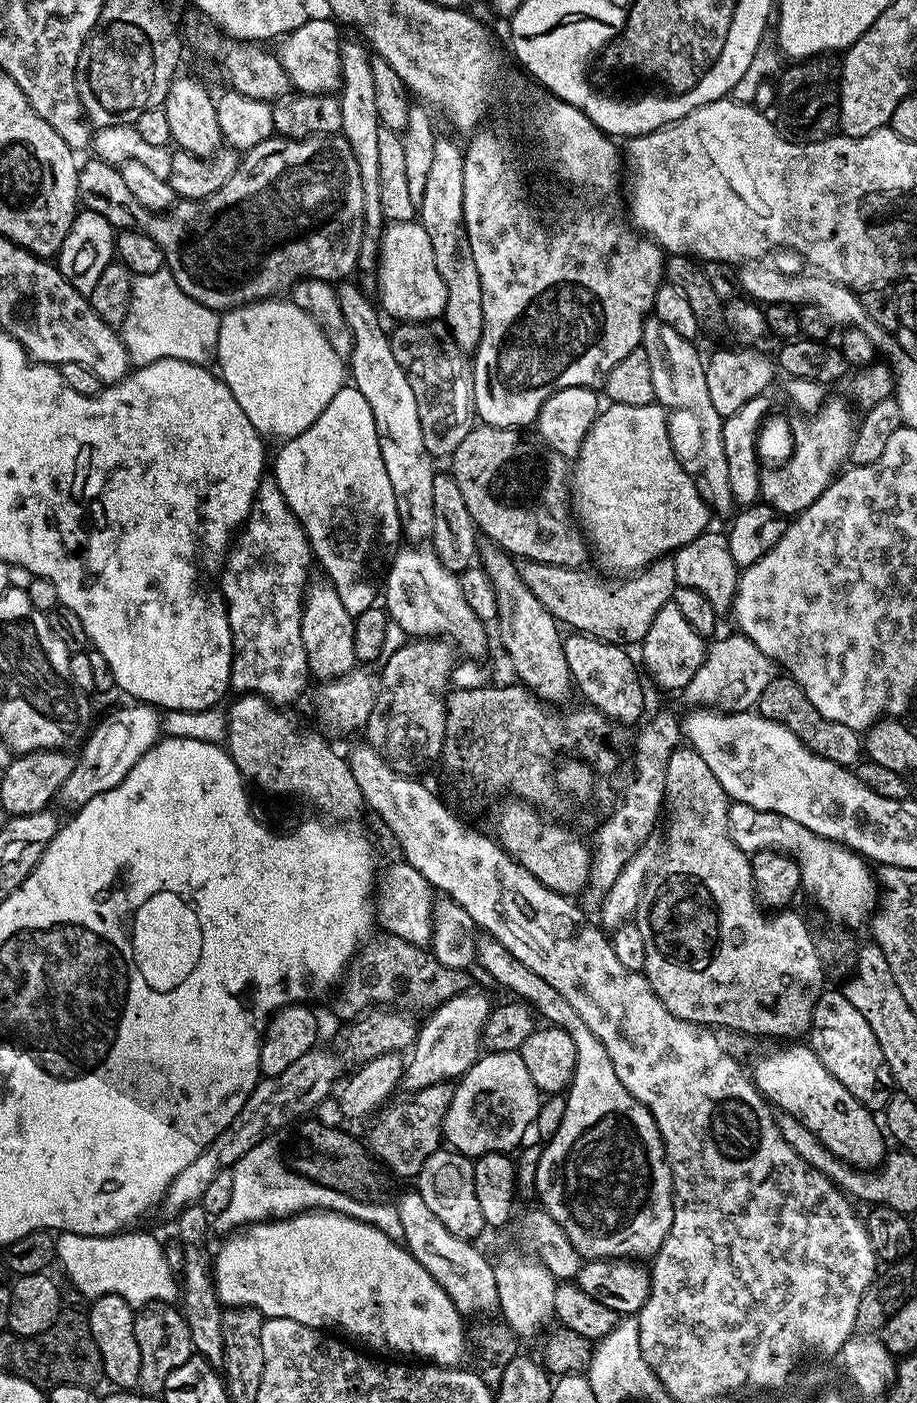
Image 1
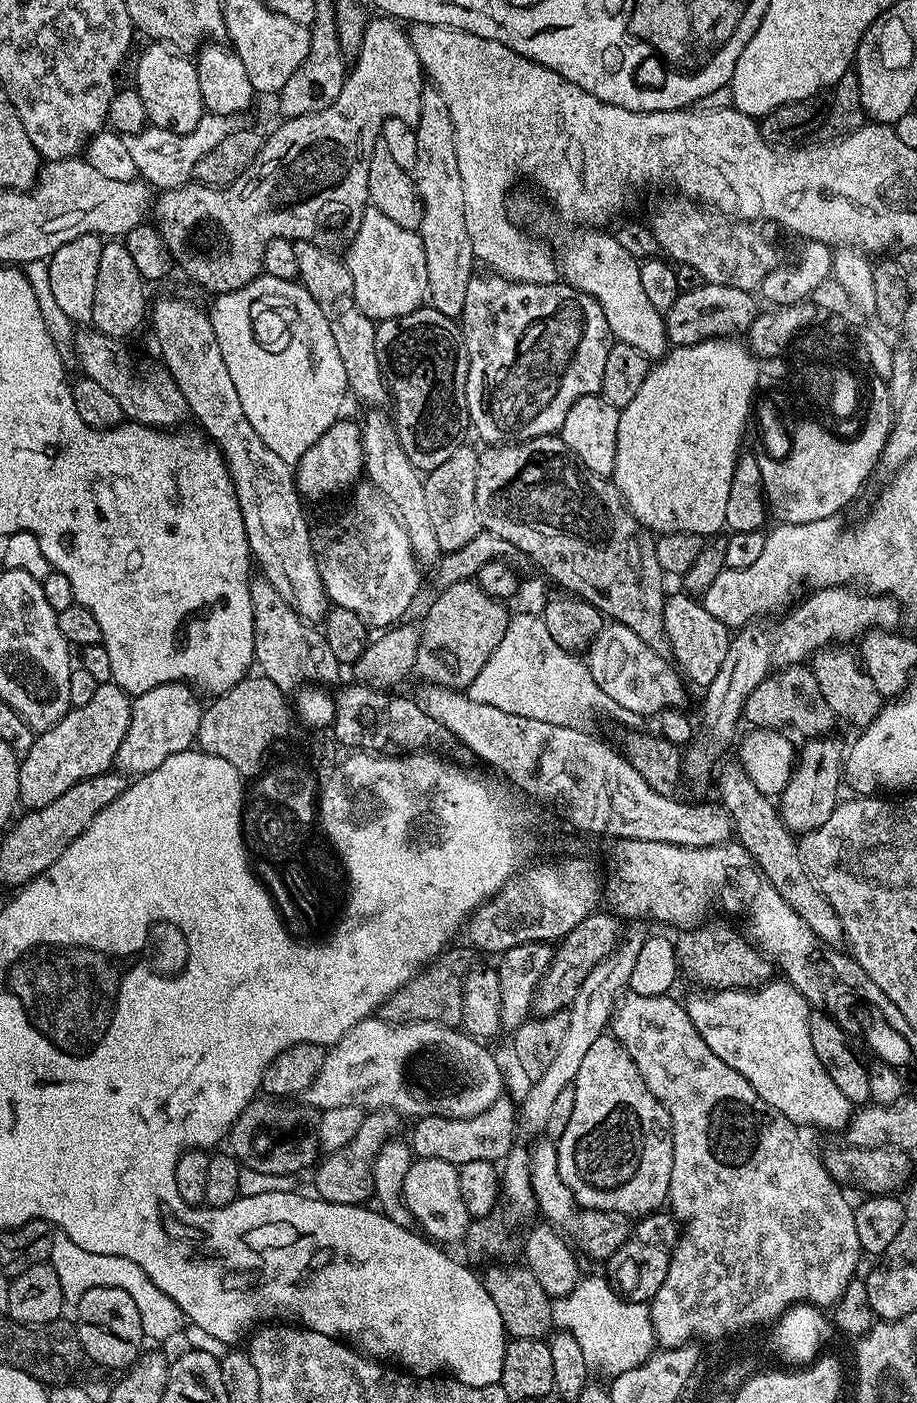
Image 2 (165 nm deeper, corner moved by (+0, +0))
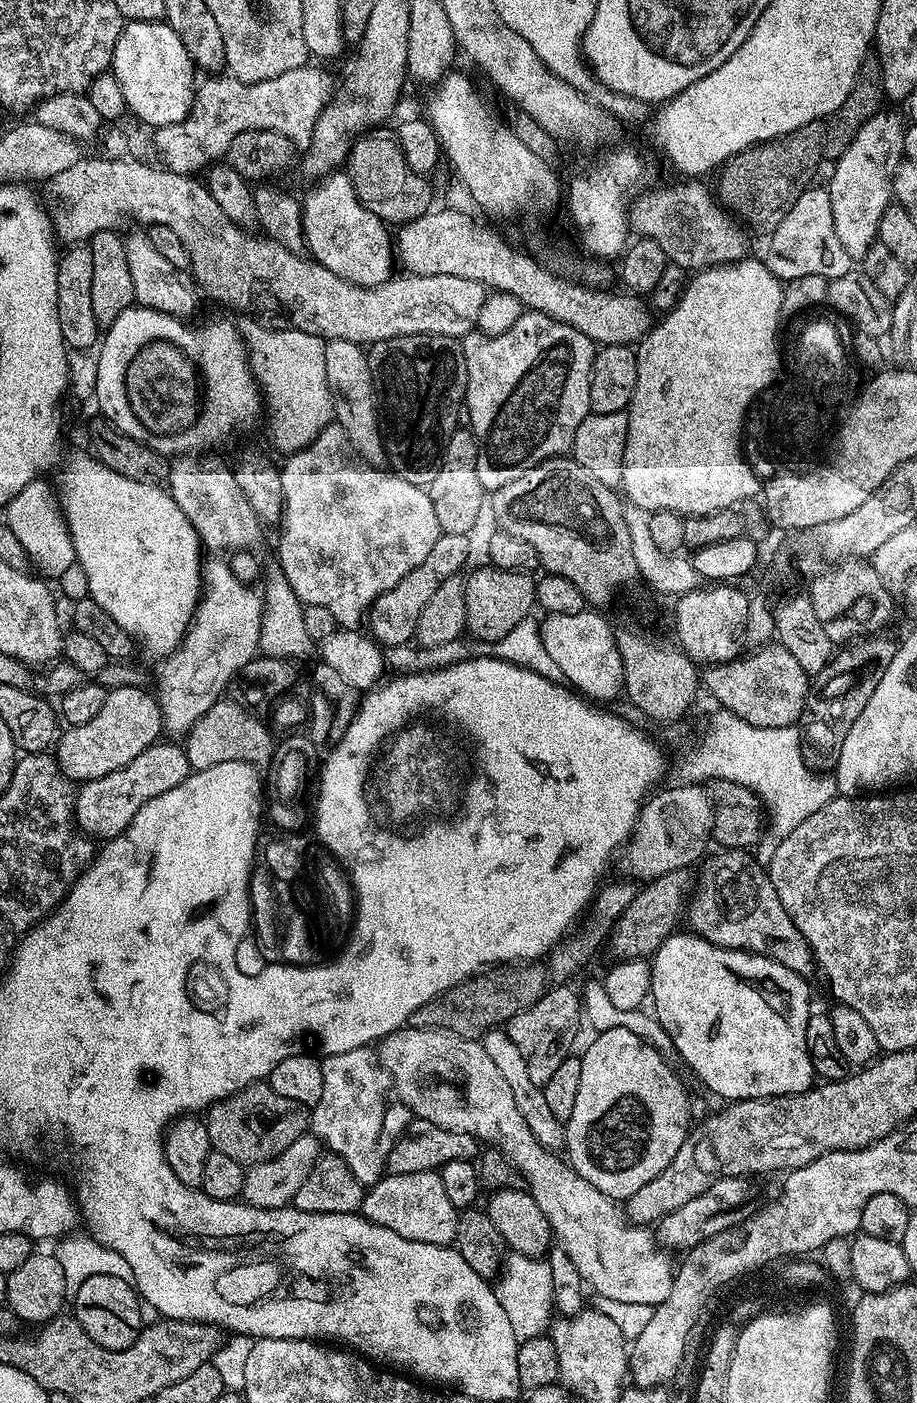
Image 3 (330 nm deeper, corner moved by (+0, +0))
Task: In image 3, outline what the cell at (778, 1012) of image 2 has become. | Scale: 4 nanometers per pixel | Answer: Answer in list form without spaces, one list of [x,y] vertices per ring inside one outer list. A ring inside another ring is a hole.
[[[680,930],[668,936],[662,946],[650,958],[652,966],[652,991],[650,993],[650,1008],[656,1021],[666,1030],[670,1038],[675,1055],[684,1059],[684,1064],[713,1092],[721,1096],[721,1101],[735,1102],[738,1100],[765,1100],[771,1096],[793,1096],[799,1092],[806,1092],[814,1084],[814,1073],[810,1054],[806,1050],[806,1022],[810,1015],[808,1003],[812,996],[808,993],[808,984],[803,975],[786,966],[782,966],[771,956],[759,956],[756,952],[745,952],[742,948],[723,948],[706,942],[691,930]]]

